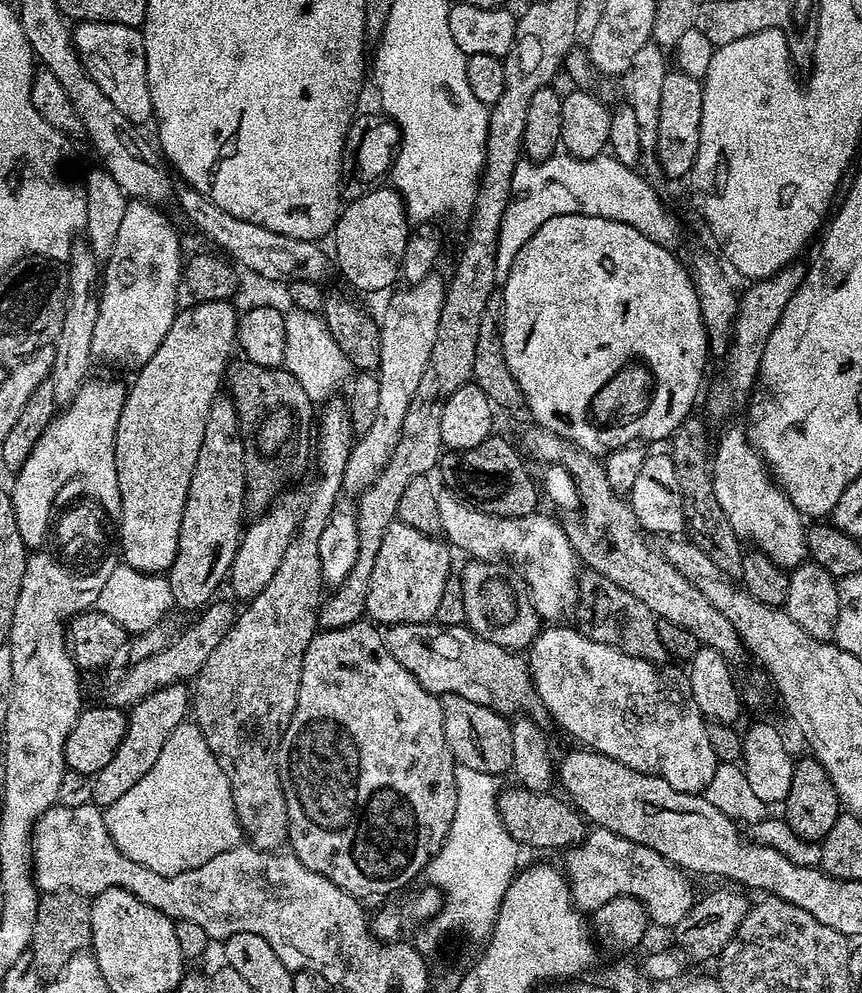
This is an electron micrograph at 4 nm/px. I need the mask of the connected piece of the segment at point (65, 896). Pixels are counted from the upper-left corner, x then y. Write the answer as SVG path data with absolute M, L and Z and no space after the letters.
M62 890L61 892L45 892L38 902L38 918L34 922L34 938L30 955L36 971L41 977L57 976L78 953L85 951L92 942L90 926L90 910L92 905L89 897L80 892Z

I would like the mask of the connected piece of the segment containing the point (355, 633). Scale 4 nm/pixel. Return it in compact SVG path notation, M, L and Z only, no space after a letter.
M357 622L345 628L317 631L310 646L306 646L302 682L298 686L298 702L282 734L280 749L276 755L282 790L286 794L291 851L307 868L330 878L330 882L334 882L342 890L357 898L388 896L391 892L406 887L419 872L421 875L436 855L436 851L444 844L444 838L454 822L454 810L458 806L458 790L454 778L456 764L446 746L440 696L435 692L427 692L414 678L414 674L410 674L394 659L394 654L386 650L381 629L375 623L364 623Z

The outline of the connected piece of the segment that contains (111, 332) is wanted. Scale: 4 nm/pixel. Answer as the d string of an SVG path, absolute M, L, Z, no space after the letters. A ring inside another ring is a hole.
M132 200L126 206L114 250L102 266L98 322L94 322L92 339L93 357L116 368L131 370L138 370L150 362L154 350L162 346L162 338L166 338L174 322L179 292L182 292L182 255L175 226L157 205ZM128 240L136 240L136 260L128 260L128 252L124 252ZM136 276L144 276L144 280L136 280ZM156 308L160 308L160 312L156 312Z

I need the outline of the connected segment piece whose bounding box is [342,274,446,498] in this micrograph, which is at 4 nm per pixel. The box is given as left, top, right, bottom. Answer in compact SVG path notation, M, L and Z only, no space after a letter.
M436 274L425 277L417 284L402 287L401 292L393 291L388 305L384 308L384 317L379 317L380 325L380 367L378 375L378 410L374 413L374 423L364 436L353 443L350 462L346 462L344 475L343 495L351 498L359 497L360 493L368 487L374 473L384 467L384 463L392 457L393 450L398 446L402 434L402 422L406 422L406 410L410 410L410 402L414 402L414 394L418 391L418 381L426 370L426 362L430 362L430 350L434 350L434 334L438 334L438 318L442 314L444 305L445 281L441 281Z

